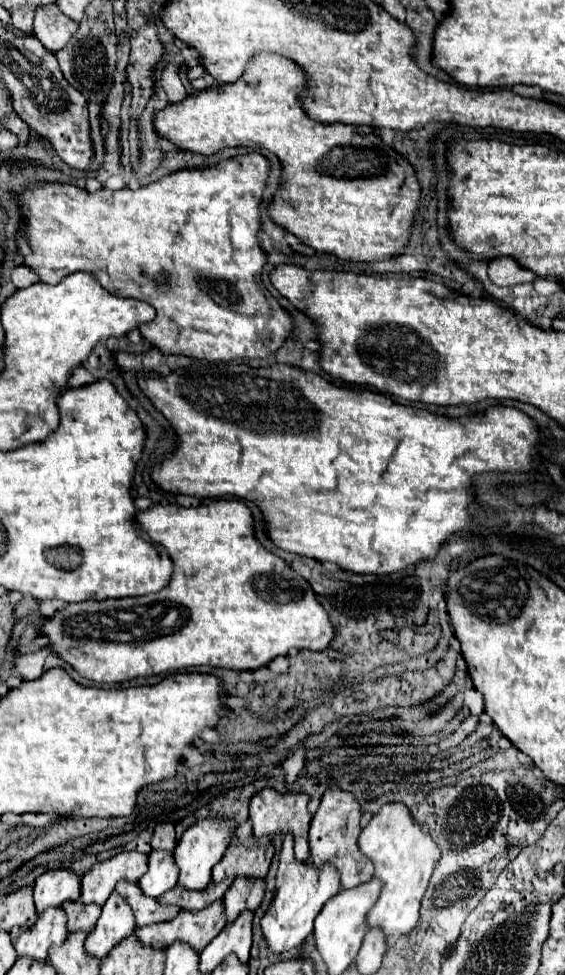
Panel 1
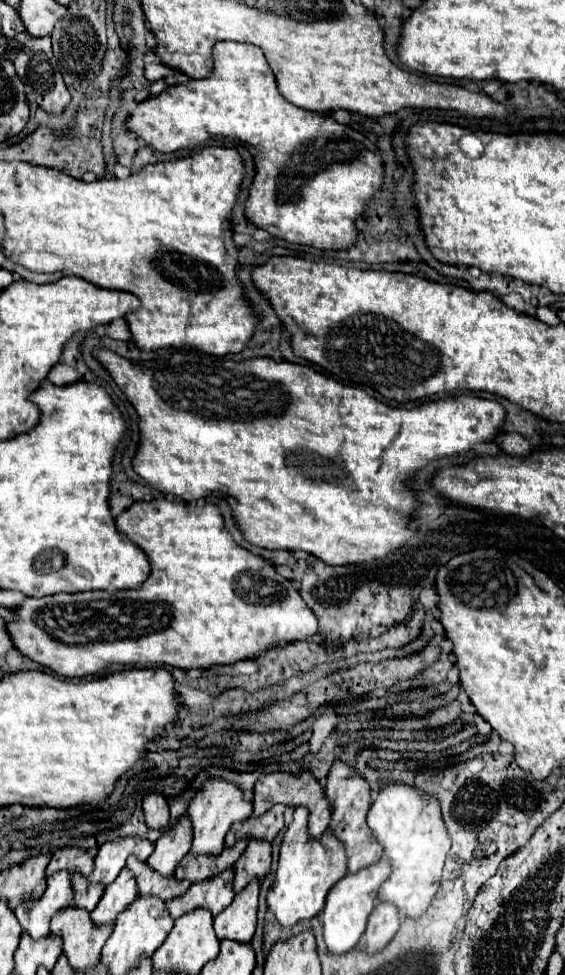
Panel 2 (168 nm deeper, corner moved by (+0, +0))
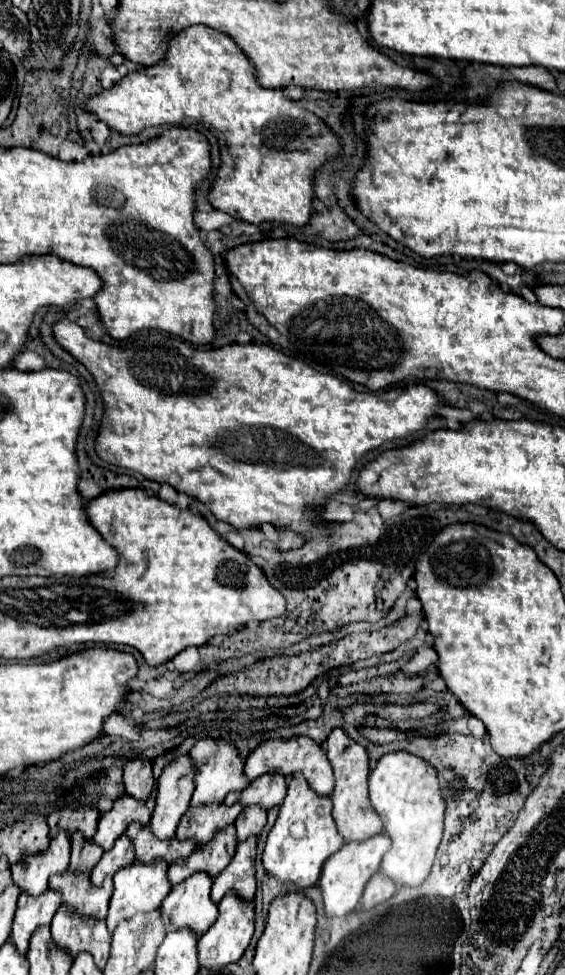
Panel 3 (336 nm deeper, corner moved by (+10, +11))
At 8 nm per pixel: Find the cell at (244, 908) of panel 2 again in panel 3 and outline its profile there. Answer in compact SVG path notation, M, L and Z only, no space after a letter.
M249 838L237 846L237 852L225 868L223 874L219 874L211 888L211 900L215 904L221 902L221 898L227 892L235 892L241 900L251 902L255 896L255 848L257 838Z

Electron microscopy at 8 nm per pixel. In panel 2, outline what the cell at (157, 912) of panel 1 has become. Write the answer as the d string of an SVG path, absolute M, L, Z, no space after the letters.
M133 855L127 859L127 867L135 873L141 895L155 895L155 897L161 897L163 901L169 901L173 897L179 897L191 885L191 881L177 881L175 875L163 877L161 873L153 871L145 861Z

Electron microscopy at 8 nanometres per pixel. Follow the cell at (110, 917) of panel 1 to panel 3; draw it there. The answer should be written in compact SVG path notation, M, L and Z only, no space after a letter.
M123 834L115 846L103 854L101 862L93 868L91 872L91 884L93 886L101 886L101 882L107 878L107 876L113 876L115 872L123 870L125 866L133 864L135 862L135 854L133 854L133 844L131 840Z

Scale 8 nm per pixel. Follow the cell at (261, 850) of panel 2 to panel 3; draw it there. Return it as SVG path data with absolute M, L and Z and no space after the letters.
M259 806L245 808L235 822L237 842L245 842L249 836L259 836L265 822L267 822L267 812L263 808L259 808Z

